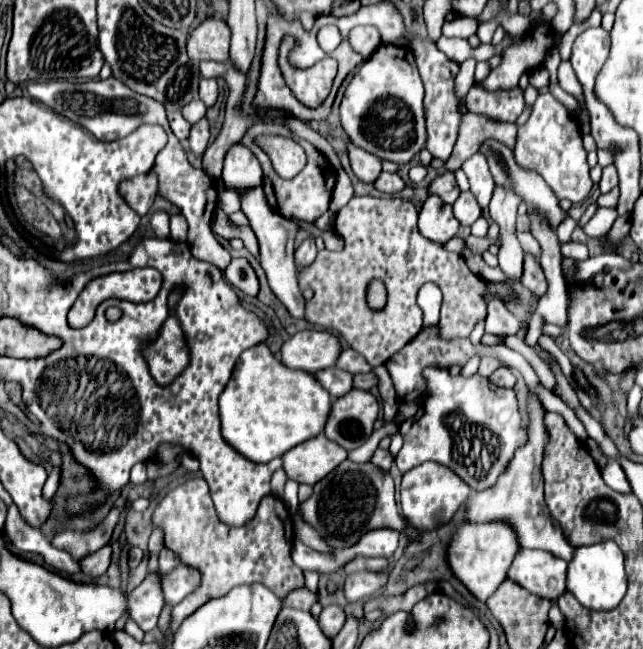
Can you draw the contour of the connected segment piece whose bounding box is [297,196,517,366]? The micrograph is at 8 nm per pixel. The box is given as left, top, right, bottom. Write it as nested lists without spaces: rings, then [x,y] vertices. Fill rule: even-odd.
[[[355,196],[349,200],[347,206],[343,206],[335,218],[335,232],[345,240],[345,250],[331,252],[321,250],[317,254],[317,260],[309,266],[299,270],[299,286],[311,288],[315,292],[313,300],[307,302],[305,318],[311,324],[323,326],[327,330],[337,330],[347,344],[365,356],[365,360],[371,366],[385,364],[395,352],[399,352],[409,340],[413,340],[423,324],[423,312],[417,306],[417,290],[425,282],[435,282],[443,292],[443,306],[441,306],[441,318],[439,318],[439,336],[445,340],[453,338],[469,338],[475,324],[487,318],[487,294],[497,296],[499,300],[513,300],[517,294],[509,282],[487,282],[481,276],[477,278],[465,264],[463,256],[447,252],[443,246],[433,244],[431,240],[423,238],[417,230],[417,210],[413,202],[401,200],[397,196],[391,198],[375,198],[375,196]],[[373,278],[381,278],[387,286],[387,306],[381,312],[373,312],[367,306],[367,284]]]

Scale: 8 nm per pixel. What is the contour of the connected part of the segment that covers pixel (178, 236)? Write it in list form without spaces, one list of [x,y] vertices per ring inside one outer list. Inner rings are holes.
[[[181,213],[170,217],[170,238],[173,241],[185,242],[187,239],[187,231],[187,222]]]

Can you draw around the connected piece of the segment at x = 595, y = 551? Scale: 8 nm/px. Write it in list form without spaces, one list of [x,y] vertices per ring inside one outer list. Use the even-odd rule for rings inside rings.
[[[605,540],[575,550],[567,566],[567,590],[591,610],[613,610],[627,592],[627,576],[623,568],[623,552],[613,540]]]

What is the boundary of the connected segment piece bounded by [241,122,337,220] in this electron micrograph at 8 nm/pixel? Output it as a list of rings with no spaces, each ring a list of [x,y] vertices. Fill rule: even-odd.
[[[257,122],[257,124],[253,124],[253,126],[247,130],[247,134],[241,138],[241,144],[247,146],[247,148],[259,158],[259,162],[261,162],[261,166],[263,166],[263,190],[265,190],[265,196],[267,196],[269,206],[271,206],[275,212],[279,212],[279,214],[285,216],[285,218],[315,220],[317,216],[321,216],[321,214],[325,214],[325,212],[329,210],[331,192],[333,192],[333,186],[335,186],[335,178],[337,178],[337,176],[335,176],[335,170],[333,170],[333,166],[329,164],[329,160],[327,160],[317,148],[313,148],[313,144],[309,144],[307,140],[299,138],[297,134],[293,134],[289,126],[285,126],[285,124],[273,124],[273,122]],[[257,134],[281,134],[281,136],[293,138],[295,142],[299,142],[299,144],[305,148],[305,152],[307,152],[307,166],[305,166],[295,178],[283,180],[283,178],[273,170],[269,156],[267,156],[259,146],[253,144],[253,138],[255,138]]]

